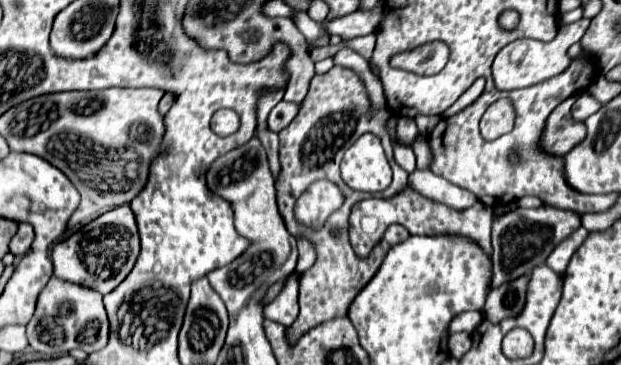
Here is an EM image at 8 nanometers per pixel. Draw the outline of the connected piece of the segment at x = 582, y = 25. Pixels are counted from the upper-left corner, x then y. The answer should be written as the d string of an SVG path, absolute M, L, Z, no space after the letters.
M581 18L573 24L565 24L559 28L557 36L551 42L539 42L539 40L515 40L507 44L496 55L492 64L492 77L495 86L500 91L511 91L533 86L539 82L545 82L559 72L565 72L571 64L571 58L567 56L567 48L581 40L589 26L587 18Z

